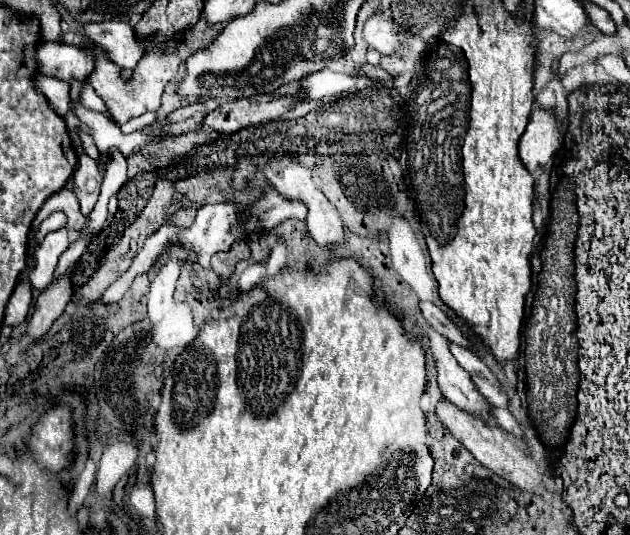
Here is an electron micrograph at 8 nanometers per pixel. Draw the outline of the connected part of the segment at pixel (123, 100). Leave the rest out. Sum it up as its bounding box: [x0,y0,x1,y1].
[87,42,181,124]

